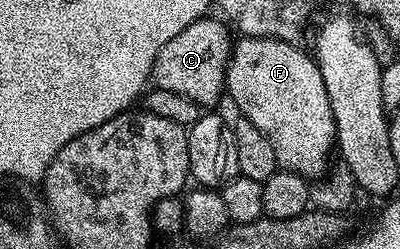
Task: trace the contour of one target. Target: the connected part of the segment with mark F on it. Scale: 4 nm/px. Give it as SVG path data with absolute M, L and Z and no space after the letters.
M238 38L233 45L229 66L225 69L225 91L228 98L229 95L233 98L234 105L241 107L243 118L251 121L251 125L259 128L267 141L271 141L280 170L294 171L306 177L321 177L330 170L329 154L335 151L335 117L331 113L327 85L323 85L323 73L317 67L316 58L299 48L297 43L284 43L282 39Z

